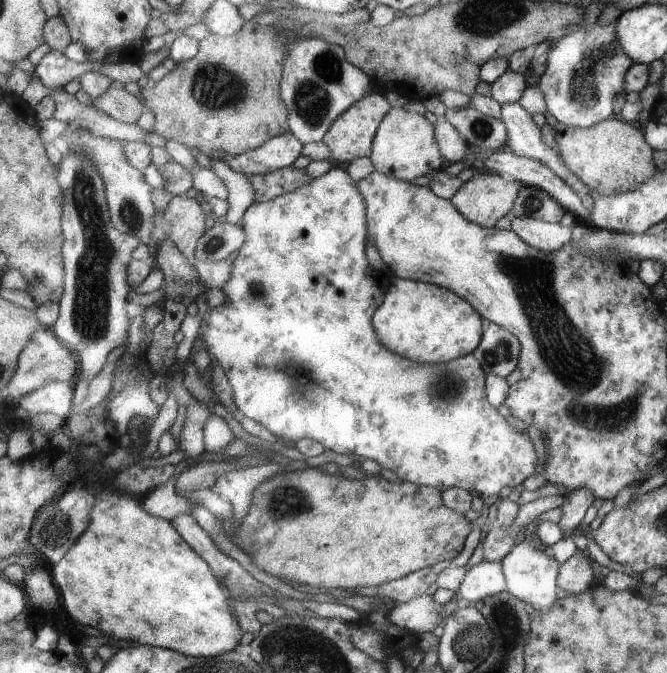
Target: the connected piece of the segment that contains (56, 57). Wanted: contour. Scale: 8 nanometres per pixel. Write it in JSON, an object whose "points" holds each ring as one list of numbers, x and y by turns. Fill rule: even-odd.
{"points":[[50,50,45,54,35,69,44,86,50,90,65,88,71,80,91,71,107,74,107,65,103,66,99,61,75,62,58,50]]}

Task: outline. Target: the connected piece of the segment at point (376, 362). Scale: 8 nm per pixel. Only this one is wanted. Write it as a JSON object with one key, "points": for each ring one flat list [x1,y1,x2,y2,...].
{"points":[[341,168,331,169,327,174,321,176,321,178,313,179,311,182,308,182,305,186,302,186,300,189,294,190,293,192,278,196,277,198,271,199,270,201,265,202,254,202,244,213,240,222,241,226,245,229,246,238,245,244,240,248,237,258,234,260,234,269,232,270,232,277,230,281,224,286,223,291,226,292,227,300,222,307,215,307,209,311,209,316,205,316,205,328,204,335,207,340,207,350,210,352,213,358,220,363,222,366,229,382,232,387,234,402,238,410,242,411,242,414,247,418,253,419,257,424,264,426,269,430,273,435,275,435,278,440,284,444,294,445,297,441,301,439,313,439,314,441,322,442,328,450,332,450,336,453,341,454,359,454,363,458,371,458,375,462,379,462,381,466,385,468,391,468,393,472,399,474,399,478,403,480,409,480,409,482,415,482,415,484,421,484,421,486,433,487,435,490,449,490,453,486,467,490,473,497,478,496,483,500,485,504,493,506,495,502,499,502,501,498,501,490,505,486,510,486,515,489,515,486,525,485,527,478,531,478,537,470,537,452,535,452,535,444,533,440,529,438,528,435,523,434,513,428,509,422,505,422,504,416,501,416,497,412,497,407,491,404,490,399,487,398,486,391,486,371,483,370,482,362,479,362,479,359,471,353,470,355,458,358,457,360,448,362,448,363,439,363,439,364,429,364,429,363,420,363,419,361,413,362,411,359,406,359,405,357,390,351,383,343,380,342,380,338,377,338,376,328,374,327,374,314,375,311,383,304,384,298,386,297,387,292,383,290,383,284,379,276,377,276,377,271,369,258,367,258,367,237,368,237,368,208,366,198,363,196,362,190,359,188,358,182,353,180,347,171,341,170]]}

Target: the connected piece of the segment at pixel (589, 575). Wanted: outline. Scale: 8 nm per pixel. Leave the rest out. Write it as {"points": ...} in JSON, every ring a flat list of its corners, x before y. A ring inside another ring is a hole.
{"points":[[577,550,560,568,558,587,561,591,579,594,591,588,594,584,593,562,587,557,587,550]]}

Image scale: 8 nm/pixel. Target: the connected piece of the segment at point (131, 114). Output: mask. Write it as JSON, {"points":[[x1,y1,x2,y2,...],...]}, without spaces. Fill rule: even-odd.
{"points":[[120,85,112,86,101,98,93,101,93,105,106,115,130,125,136,125,143,112,147,111,144,101,141,102,135,94]]}

